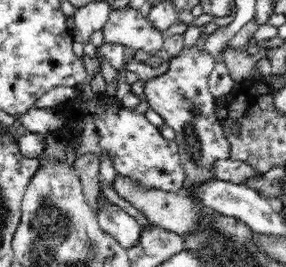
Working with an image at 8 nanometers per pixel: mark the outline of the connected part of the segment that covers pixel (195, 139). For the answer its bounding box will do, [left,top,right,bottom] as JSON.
[144,47,231,190]

